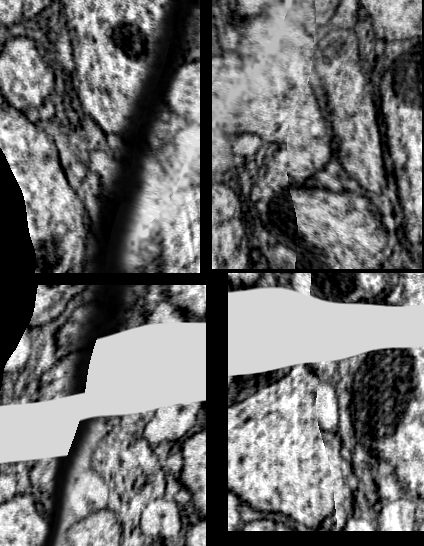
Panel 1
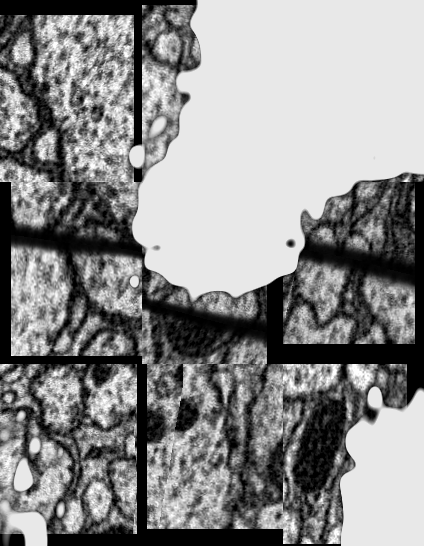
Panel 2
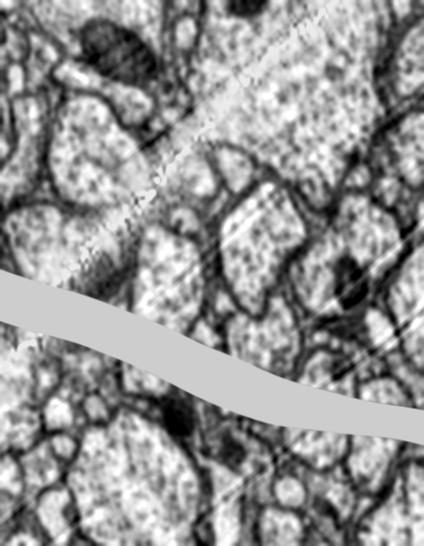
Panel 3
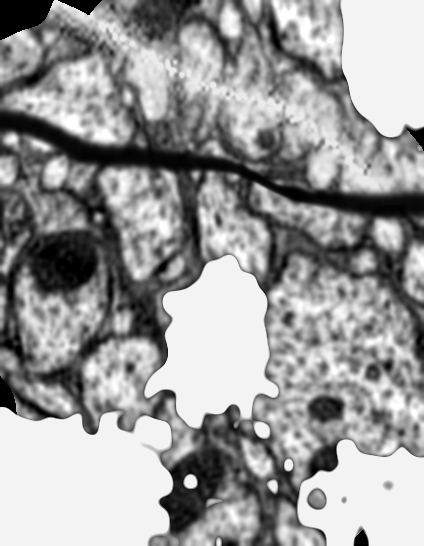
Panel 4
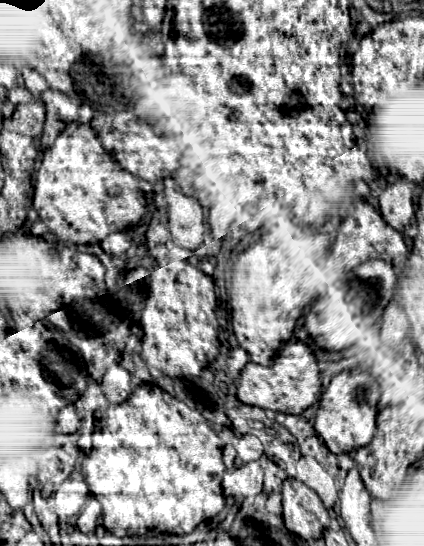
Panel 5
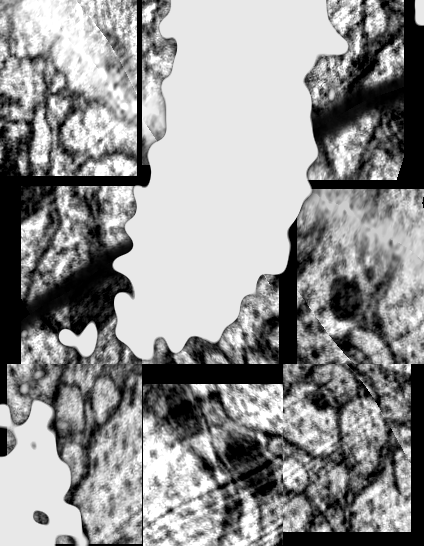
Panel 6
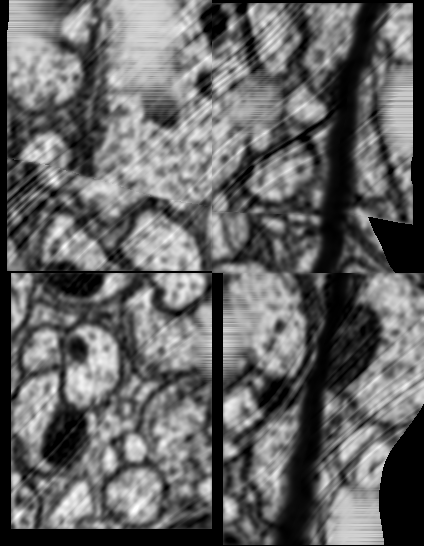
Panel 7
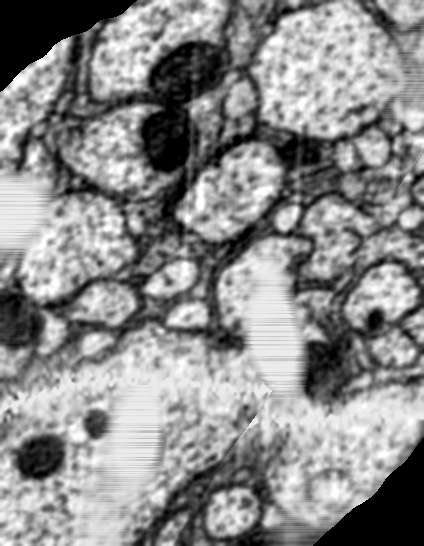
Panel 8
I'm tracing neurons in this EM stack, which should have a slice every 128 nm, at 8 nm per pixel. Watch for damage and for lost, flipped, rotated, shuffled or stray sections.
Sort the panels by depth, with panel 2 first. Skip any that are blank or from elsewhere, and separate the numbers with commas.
2, 6, 3, 4, 5, 8, 7, 1

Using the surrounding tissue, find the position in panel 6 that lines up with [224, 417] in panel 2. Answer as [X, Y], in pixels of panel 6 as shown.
[153, 9]

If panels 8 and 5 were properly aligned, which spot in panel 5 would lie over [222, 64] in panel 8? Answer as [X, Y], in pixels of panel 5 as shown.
[79, 394]

